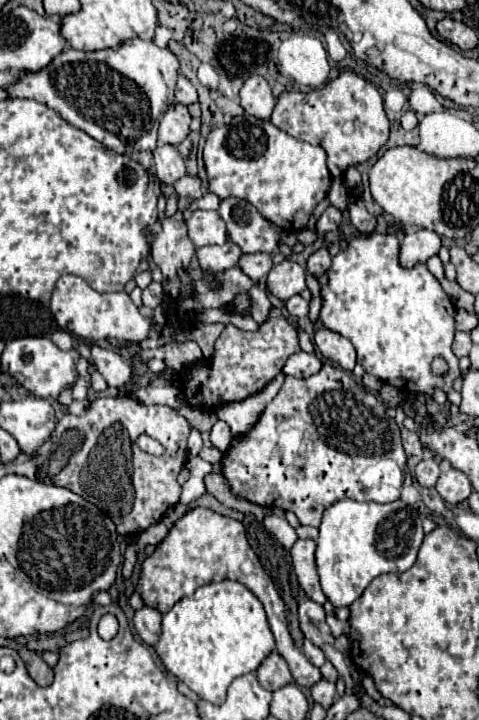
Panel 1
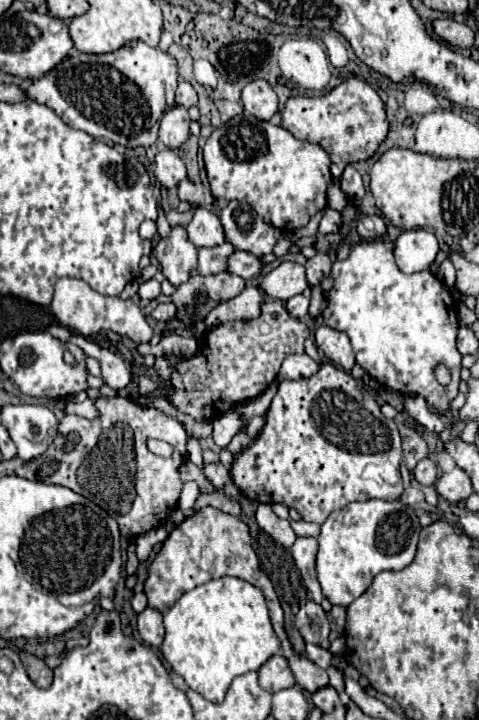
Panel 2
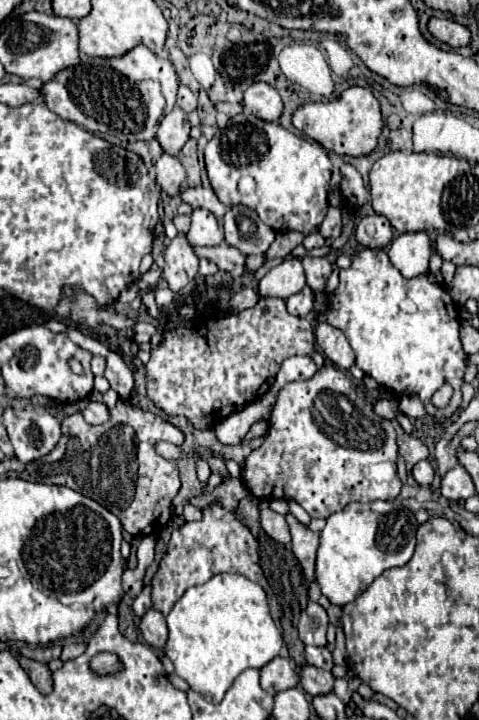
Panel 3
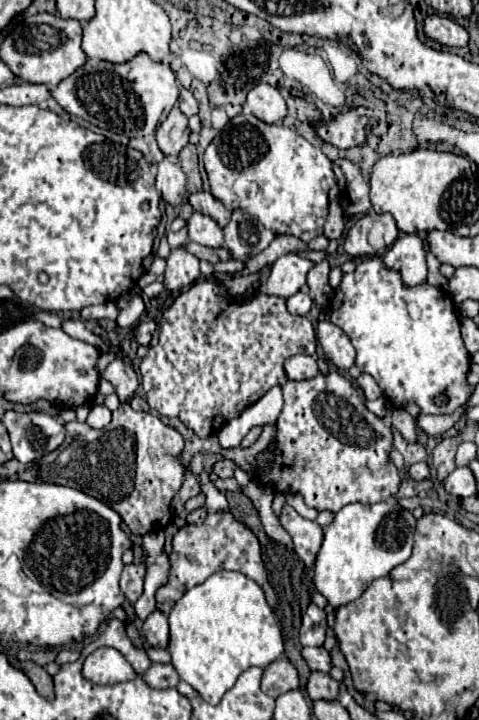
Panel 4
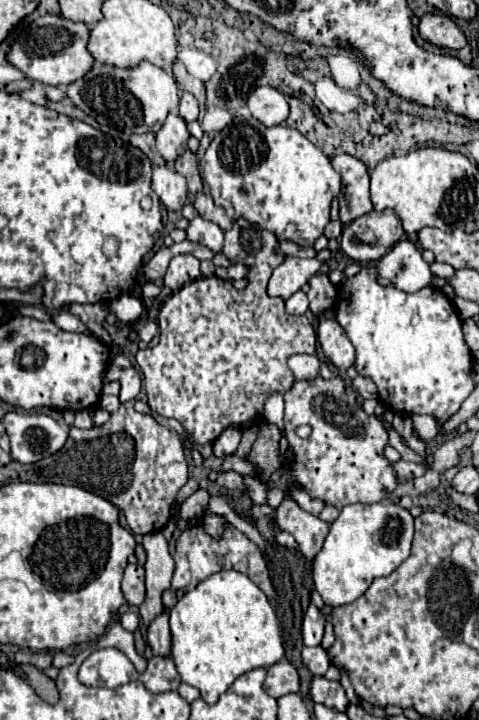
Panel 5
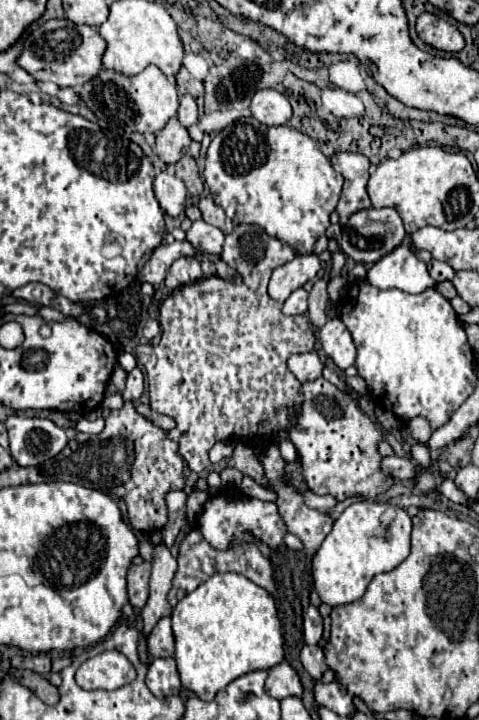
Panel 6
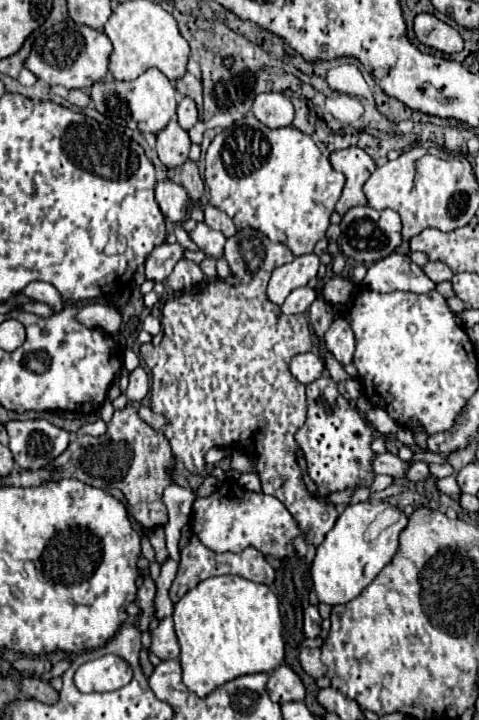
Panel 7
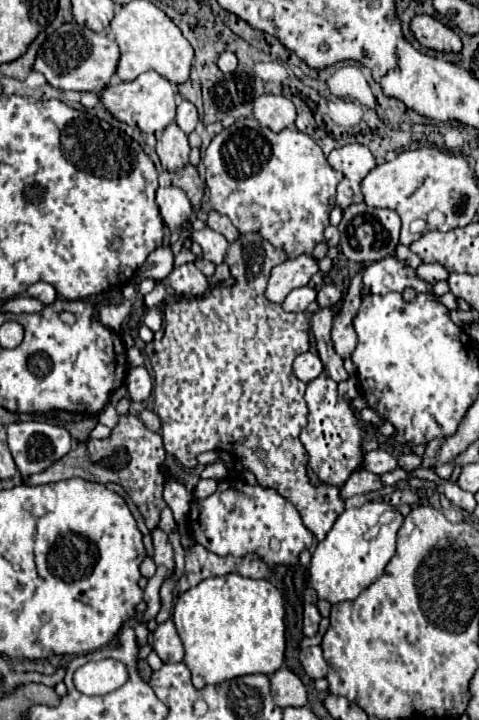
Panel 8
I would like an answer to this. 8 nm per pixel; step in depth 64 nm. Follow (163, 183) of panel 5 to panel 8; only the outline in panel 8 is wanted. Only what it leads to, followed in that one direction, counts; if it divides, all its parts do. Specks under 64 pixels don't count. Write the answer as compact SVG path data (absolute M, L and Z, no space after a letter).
M174 186L158 188L156 204L160 208L160 216L162 216L164 224L170 230L180 230L192 214L192 204L190 204L188 196L184 194L184 190L174 188Z

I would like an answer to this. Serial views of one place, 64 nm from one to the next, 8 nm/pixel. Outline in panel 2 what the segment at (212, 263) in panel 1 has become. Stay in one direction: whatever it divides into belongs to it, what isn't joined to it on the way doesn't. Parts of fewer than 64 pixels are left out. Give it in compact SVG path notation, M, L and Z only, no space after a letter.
M230 242L216 246L216 248L200 248L198 250L198 272L202 276L224 272L226 270L226 258L232 252L234 252L234 246Z

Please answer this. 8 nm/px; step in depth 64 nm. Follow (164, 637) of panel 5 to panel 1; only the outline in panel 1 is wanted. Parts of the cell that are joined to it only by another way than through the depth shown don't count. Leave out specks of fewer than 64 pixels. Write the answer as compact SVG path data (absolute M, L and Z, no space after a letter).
M144 606L142 610L136 610L134 614L134 628L140 634L140 638L150 646L154 646L160 638L160 628L162 628L160 622L162 622L162 614L148 606Z

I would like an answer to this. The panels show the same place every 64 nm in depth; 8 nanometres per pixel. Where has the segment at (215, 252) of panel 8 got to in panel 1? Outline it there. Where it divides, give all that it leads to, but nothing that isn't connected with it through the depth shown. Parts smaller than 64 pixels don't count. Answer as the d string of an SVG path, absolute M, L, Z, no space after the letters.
M196 210L190 220L186 220L188 236L196 248L208 244L224 244L226 242L226 224L212 210Z

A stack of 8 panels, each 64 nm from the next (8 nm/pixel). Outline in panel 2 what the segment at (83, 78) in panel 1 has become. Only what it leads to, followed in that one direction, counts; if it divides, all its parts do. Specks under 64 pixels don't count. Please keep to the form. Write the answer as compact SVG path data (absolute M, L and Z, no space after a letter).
M134 40L110 54L84 54L74 50L62 64L58 64L52 72L34 80L30 88L26 88L28 98L36 98L40 104L52 108L66 124L88 132L98 140L108 140L124 148L134 146L152 146L156 144L158 122L167 106L175 104L175 93L178 85L177 62L140 40Z

